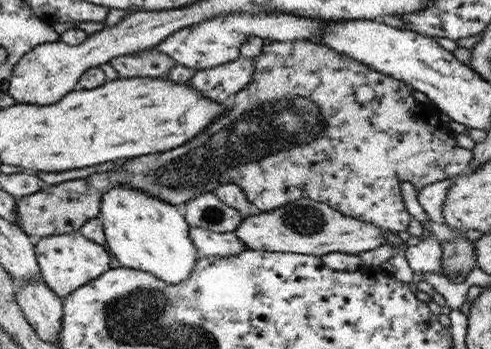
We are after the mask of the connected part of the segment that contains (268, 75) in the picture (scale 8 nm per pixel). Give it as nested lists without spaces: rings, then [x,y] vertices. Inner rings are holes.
[[[295,40],[295,42],[272,42],[268,46],[263,46],[261,55],[256,56],[253,61],[255,74],[251,83],[247,84],[246,88],[243,88],[237,95],[232,97],[228,102],[229,111],[225,111],[221,116],[218,116],[218,119],[213,122],[213,126],[207,132],[203,132],[203,136],[197,136],[195,140],[191,140],[191,144],[183,144],[183,148],[175,148],[175,150],[169,150],[169,152],[159,152],[159,160],[157,160],[157,154],[133,158],[121,170],[99,172],[99,174],[93,174],[95,178],[75,179],[63,182],[62,184],[50,185],[35,194],[17,198],[16,220],[18,220],[20,228],[23,232],[27,233],[27,236],[30,236],[30,239],[34,243],[39,242],[40,238],[45,238],[46,236],[55,236],[63,233],[71,234],[75,231],[81,231],[81,228],[87,222],[100,216],[103,195],[111,187],[119,185],[129,185],[130,187],[138,188],[181,208],[183,204],[195,197],[206,195],[207,192],[216,193],[222,184],[238,184],[244,190],[248,201],[251,204],[255,204],[261,213],[281,208],[285,204],[299,199],[311,199],[328,204],[331,208],[338,209],[339,212],[355,217],[357,220],[365,220],[370,221],[371,224],[377,224],[379,228],[385,231],[398,233],[407,230],[407,226],[411,222],[411,214],[403,206],[402,192],[399,190],[401,182],[410,182],[420,191],[430,184],[438,183],[445,179],[453,179],[467,173],[467,168],[471,165],[471,161],[474,160],[472,150],[465,150],[465,148],[457,146],[457,142],[453,138],[455,132],[447,126],[448,122],[443,122],[443,120],[439,119],[437,121],[439,126],[441,126],[441,130],[445,130],[445,136],[419,136],[421,128],[419,128],[419,116],[417,114],[421,114],[421,112],[429,114],[432,110],[429,105],[424,104],[421,106],[421,103],[413,98],[413,92],[409,90],[409,86],[406,83],[399,82],[399,80],[395,80],[394,77],[389,77],[387,74],[379,73],[378,70],[371,68],[370,65],[363,64],[362,61],[355,60],[353,57],[331,50],[327,45],[319,45],[311,42],[311,40],[309,42],[301,40]],[[359,86],[371,88],[375,92],[374,99],[366,104],[357,101],[355,99],[355,88]]]

